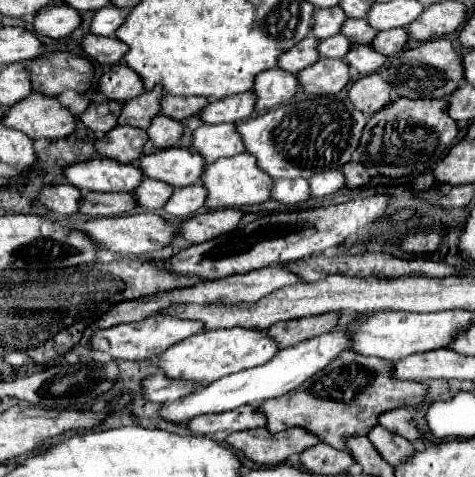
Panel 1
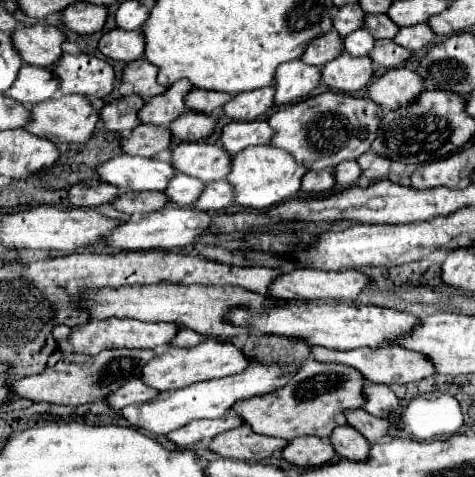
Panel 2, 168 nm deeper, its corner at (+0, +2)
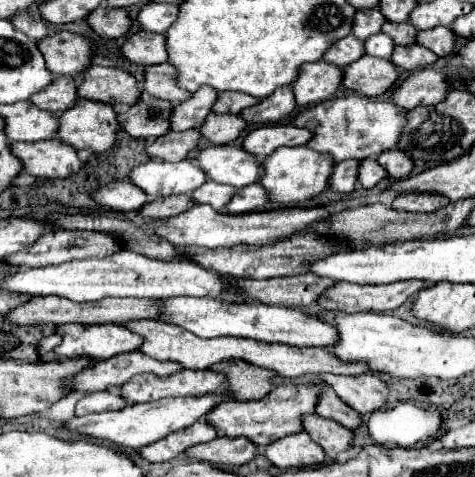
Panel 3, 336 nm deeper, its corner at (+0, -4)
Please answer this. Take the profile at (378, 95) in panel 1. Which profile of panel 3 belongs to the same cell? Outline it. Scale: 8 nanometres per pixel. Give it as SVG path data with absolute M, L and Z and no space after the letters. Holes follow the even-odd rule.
M423 68L411 72L393 92L393 102L399 108L413 110L417 106L433 106L441 100L445 100L449 90L447 78L433 70L433 68Z

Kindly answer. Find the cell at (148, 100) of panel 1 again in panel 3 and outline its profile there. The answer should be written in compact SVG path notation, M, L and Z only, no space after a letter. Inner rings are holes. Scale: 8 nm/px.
M203 86L197 90L189 100L181 102L175 106L173 116L171 116L171 128L173 130L191 130L191 128L201 128L205 118L209 116L213 108L213 100L217 100L217 90Z

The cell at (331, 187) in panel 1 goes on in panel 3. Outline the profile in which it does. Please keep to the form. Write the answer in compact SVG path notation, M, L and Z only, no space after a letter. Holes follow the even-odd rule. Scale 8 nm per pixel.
M369 158L369 160L363 160L361 162L361 168L359 168L359 184L363 188L373 188L383 178L387 178L387 172L385 172L385 168L381 168L381 164L377 164L375 158Z

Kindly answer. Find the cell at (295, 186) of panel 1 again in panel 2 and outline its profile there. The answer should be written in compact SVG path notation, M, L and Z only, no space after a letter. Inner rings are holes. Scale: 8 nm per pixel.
M333 168L317 170L317 172L307 172L305 178L301 180L301 192L303 194L321 194L321 192L331 190L333 186L335 186Z

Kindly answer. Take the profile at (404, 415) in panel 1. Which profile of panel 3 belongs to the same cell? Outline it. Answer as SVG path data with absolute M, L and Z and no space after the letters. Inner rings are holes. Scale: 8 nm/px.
M325 374L321 378L335 390L335 394L345 404L349 404L359 414L371 414L373 410L383 408L389 396L387 384L375 374L363 374L363 376Z

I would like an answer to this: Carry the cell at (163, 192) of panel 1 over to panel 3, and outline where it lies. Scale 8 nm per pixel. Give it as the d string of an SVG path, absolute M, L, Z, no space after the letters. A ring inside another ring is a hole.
M209 180L201 188L197 188L191 196L197 204L211 204L213 208L223 210L235 192L237 192L237 188L233 188L233 186L225 186L225 184L217 184L217 182Z

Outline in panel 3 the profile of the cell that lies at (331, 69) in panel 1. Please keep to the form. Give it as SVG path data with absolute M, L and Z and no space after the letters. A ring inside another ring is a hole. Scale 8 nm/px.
M365 54L357 62L345 66L343 86L375 98L385 94L397 80L399 80L399 74L391 60Z

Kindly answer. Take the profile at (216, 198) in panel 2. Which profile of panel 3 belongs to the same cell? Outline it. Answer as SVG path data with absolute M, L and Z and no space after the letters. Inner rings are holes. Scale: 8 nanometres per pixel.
M251 184L251 186L239 188L233 200L225 206L225 210L231 214L243 214L243 212L261 210L265 208L265 204L269 204L269 192L265 192L261 184Z

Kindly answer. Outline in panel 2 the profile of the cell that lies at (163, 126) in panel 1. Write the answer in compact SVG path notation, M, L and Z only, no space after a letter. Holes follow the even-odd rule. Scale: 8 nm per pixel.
M187 110L185 114L181 114L181 118L173 120L167 128L173 134L173 138L179 142L197 142L199 138L207 138L213 132L215 118Z

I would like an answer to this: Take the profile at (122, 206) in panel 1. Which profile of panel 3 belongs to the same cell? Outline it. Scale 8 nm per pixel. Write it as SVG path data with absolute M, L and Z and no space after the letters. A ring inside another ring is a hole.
M181 194L181 196L167 196L167 198L155 198L153 202L149 202L147 206L143 206L139 212L145 218L171 218L177 216L189 208L193 208L195 202L189 194Z

